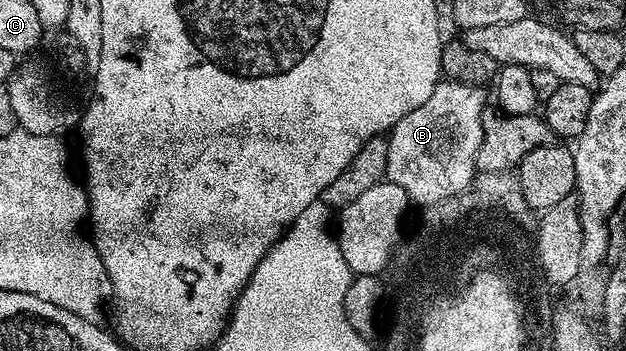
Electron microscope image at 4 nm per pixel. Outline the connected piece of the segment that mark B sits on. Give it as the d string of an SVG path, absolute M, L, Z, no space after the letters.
M451 81L437 83L434 93L426 97L426 104L414 113L406 113L402 121L393 125L388 140L388 173L387 182L401 187L413 204L419 200L441 199L445 195L453 198L460 197L460 188L471 183L478 174L476 154L482 145L484 136L484 108L485 88L474 85L462 85Z

